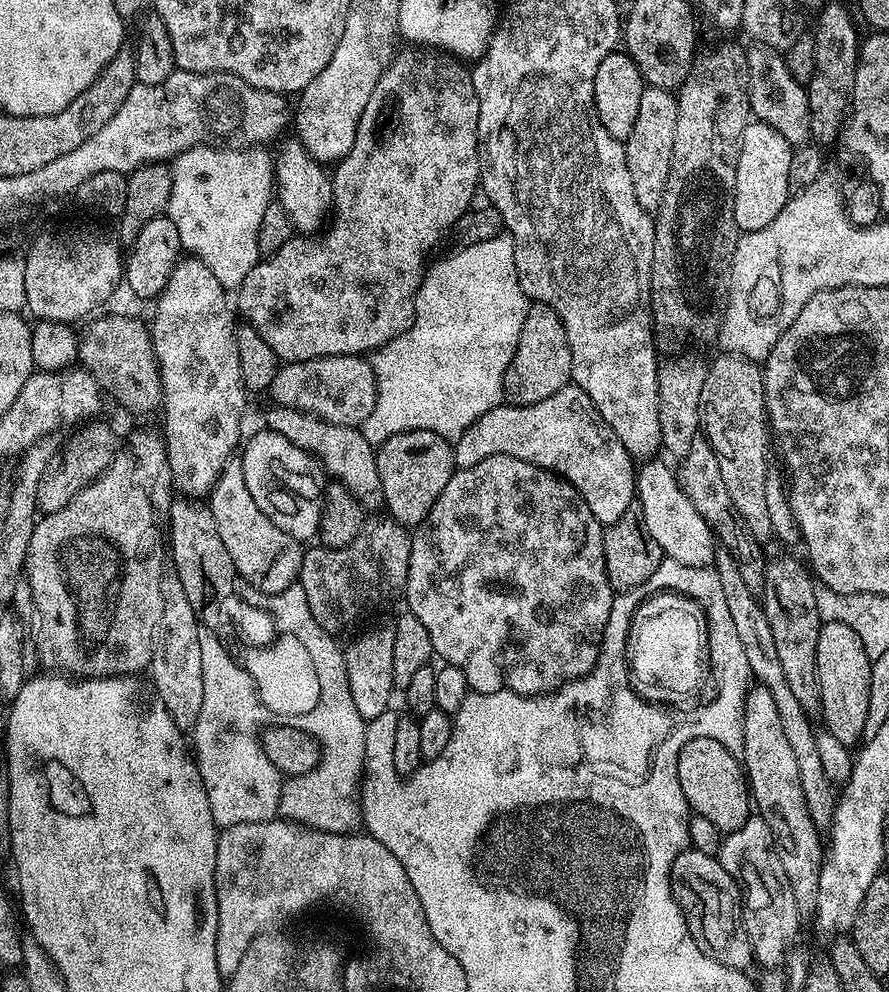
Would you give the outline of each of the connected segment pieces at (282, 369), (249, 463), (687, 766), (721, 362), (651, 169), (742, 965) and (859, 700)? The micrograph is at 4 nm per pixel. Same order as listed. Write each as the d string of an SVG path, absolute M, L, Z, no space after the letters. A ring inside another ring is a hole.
M363 355L297 360L277 367L270 396L273 396L276 404L309 412L332 424L354 428L363 426L374 410L376 375L371 359Z
M261 430L257 436L247 437L243 445L242 463L246 474L246 490L254 497L258 510L294 539L307 542L320 531L320 516L324 513L326 473L319 460L306 450L286 442L282 434Z
M698 737L682 746L678 754L678 781L689 809L718 826L721 834L738 830L750 815L750 789L741 761L712 738Z
M723 354L717 358L713 364L707 365L708 373L704 379L702 386L702 398L700 399L700 422L702 425L703 435L707 436L708 442L713 450L716 452L718 464L721 466L723 481L726 482L727 493L730 494L730 502L735 509L735 515L738 517L739 523L745 524L748 527L748 532L752 536L757 536L758 539L769 539L772 536L772 527L770 526L770 513L768 506L766 506L766 482L770 475L768 469L768 444L770 448L770 425L768 422L768 411L764 408L766 406L766 398L764 397L764 373L761 365L754 360L747 360L744 356L737 356L735 354Z
M646 86L638 105L638 118L634 118L634 130L623 141L623 145L638 206L642 206L642 210L649 214L659 210L662 194L666 190L666 178L670 174L670 162L674 154L674 126L677 122L676 96L667 88Z
M689 847L680 852L672 863L672 898L680 907L688 931L697 946L710 958L722 962L722 966L748 970L753 967L754 957L750 938L742 923L742 897L736 887L736 879L720 864L716 856L702 854Z
M842 622L821 623L818 634L818 658L816 659L816 677L820 687L819 711L824 712L823 727L838 742L846 746L859 745L864 735L868 707L870 706L870 674L873 657L866 654L862 638L842 626Z

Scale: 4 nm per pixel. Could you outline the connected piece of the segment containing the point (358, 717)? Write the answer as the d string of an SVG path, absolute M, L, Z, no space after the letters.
M301 634L298 641L306 656L312 660L312 668L318 670L322 696L316 698L316 704L308 712L282 720L291 728L297 728L314 737L320 743L322 753L318 766L310 774L284 780L279 815L307 830L352 834L362 824L358 793L368 750L366 721L354 706L350 682L344 683L344 688L324 688L324 652L316 652L316 656L312 656L312 644L306 643L304 634Z

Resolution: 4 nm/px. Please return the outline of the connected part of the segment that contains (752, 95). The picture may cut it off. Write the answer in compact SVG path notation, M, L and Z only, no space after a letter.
M752 46L747 49L748 73L750 86L748 97L752 107L752 116L766 126L774 126L782 138L786 138L793 146L799 146L811 137L810 106L805 85L798 83L794 74L786 66L783 55L779 51L763 46Z

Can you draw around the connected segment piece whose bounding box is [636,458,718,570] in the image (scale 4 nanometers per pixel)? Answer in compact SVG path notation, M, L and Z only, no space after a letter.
M648 458L639 465L636 474L636 495L638 507L644 522L644 528L658 542L658 546L664 551L665 557L674 562L682 562L682 566L698 566L706 569L715 561L718 547L717 539L714 537L714 529L704 520L702 514L694 508L694 502L681 488L677 473L672 472L660 461L660 458Z

